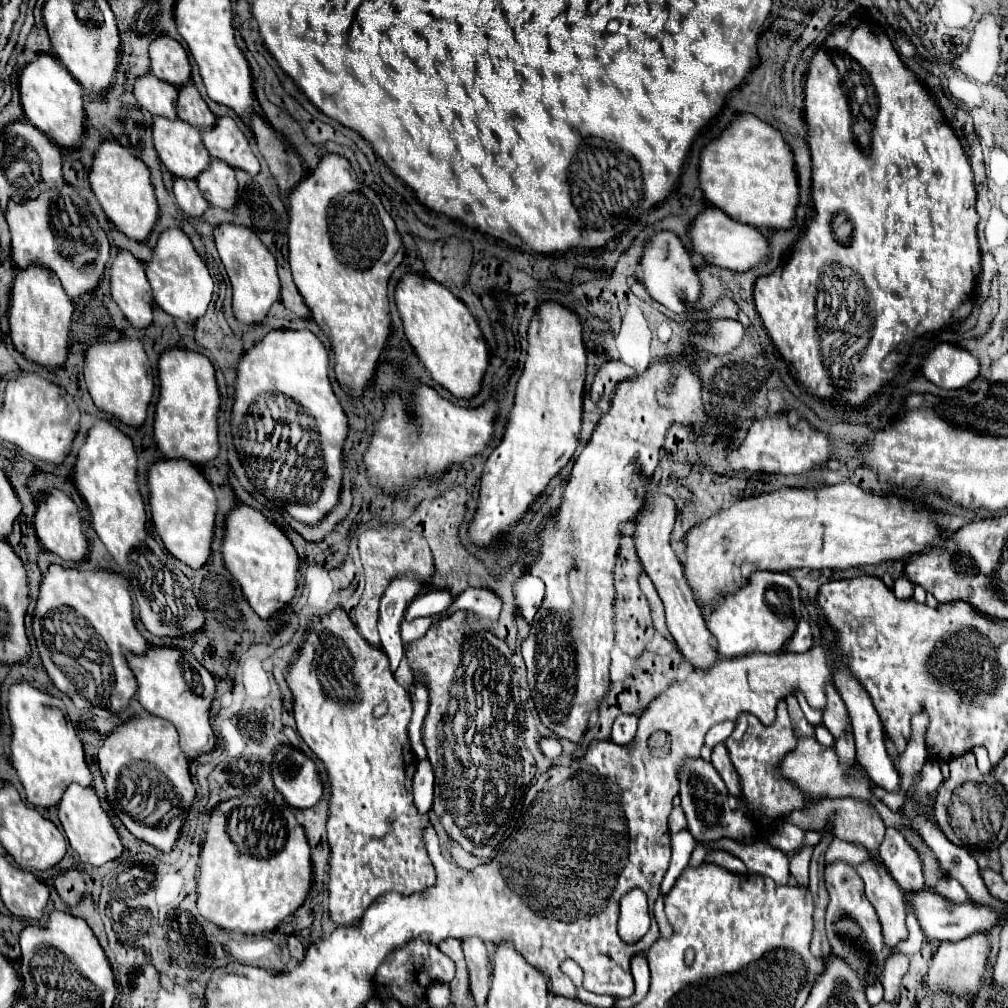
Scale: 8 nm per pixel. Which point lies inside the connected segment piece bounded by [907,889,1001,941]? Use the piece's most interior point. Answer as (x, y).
(941, 921)

